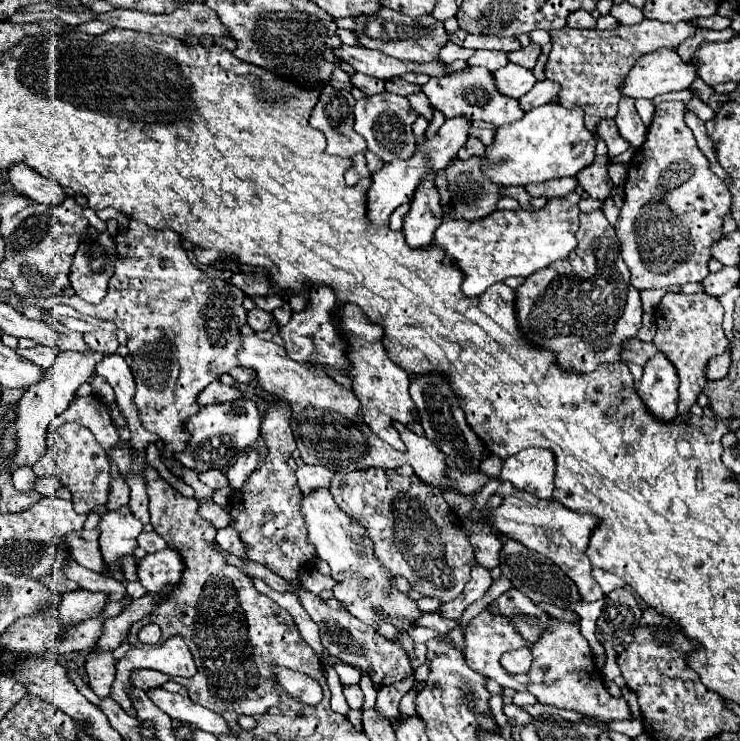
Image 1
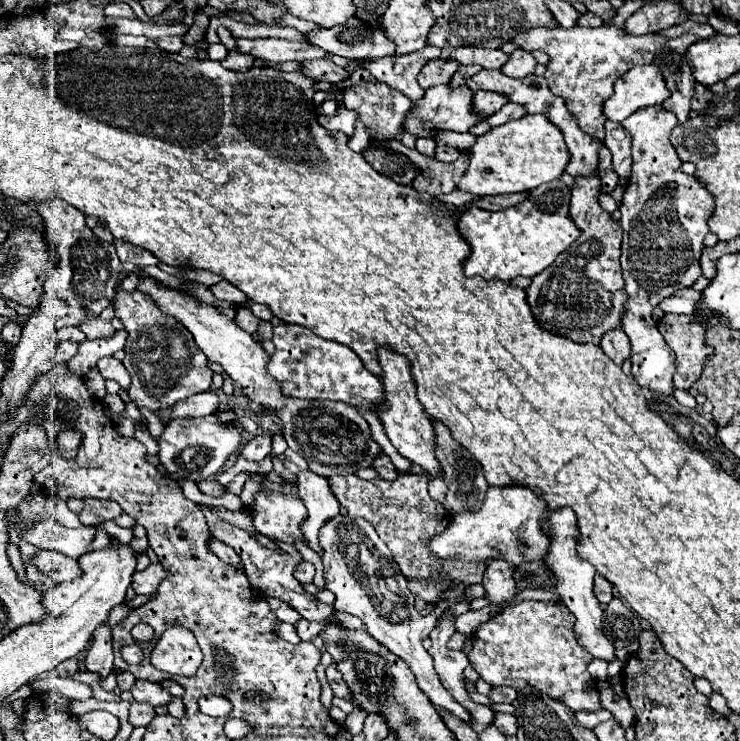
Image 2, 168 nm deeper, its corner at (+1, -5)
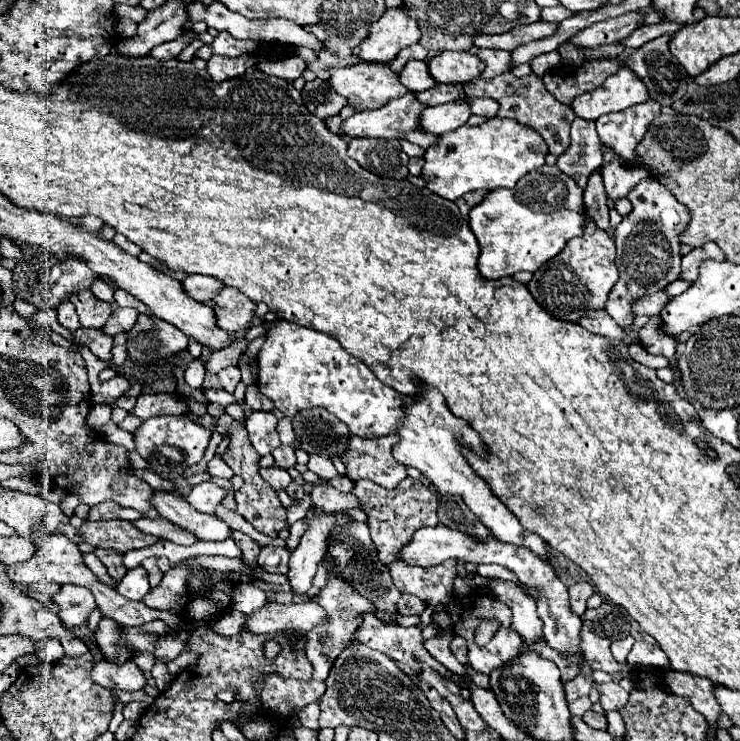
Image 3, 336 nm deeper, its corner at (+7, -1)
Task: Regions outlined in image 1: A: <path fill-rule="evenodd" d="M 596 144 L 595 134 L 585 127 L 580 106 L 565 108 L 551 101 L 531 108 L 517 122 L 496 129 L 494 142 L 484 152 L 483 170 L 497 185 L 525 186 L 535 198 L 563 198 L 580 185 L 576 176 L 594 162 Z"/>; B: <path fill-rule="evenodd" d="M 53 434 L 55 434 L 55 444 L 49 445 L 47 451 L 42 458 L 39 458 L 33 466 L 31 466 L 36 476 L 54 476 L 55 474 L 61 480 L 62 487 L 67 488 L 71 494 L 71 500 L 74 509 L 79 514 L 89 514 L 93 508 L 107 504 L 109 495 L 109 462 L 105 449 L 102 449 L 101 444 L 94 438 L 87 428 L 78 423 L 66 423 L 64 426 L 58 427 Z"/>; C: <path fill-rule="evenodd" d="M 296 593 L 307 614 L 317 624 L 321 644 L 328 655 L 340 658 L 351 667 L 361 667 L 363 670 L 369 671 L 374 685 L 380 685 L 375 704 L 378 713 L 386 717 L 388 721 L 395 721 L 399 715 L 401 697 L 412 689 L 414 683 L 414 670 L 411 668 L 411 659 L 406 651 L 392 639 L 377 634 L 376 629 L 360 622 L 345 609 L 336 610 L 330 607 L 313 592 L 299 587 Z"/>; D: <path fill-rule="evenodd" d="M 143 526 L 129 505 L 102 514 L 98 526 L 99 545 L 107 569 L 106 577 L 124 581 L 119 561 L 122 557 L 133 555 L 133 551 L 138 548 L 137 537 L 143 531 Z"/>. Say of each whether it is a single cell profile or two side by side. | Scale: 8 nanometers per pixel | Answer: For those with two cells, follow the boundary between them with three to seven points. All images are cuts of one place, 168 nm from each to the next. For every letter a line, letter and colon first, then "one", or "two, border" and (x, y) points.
A: two, border (575, 177), (573, 175), (555, 177), (545, 181), (528, 183), (525, 186)
B: two, border (52, 445), (55, 459), (56, 473)
C: two, border (413, 675), (396, 681), (380, 687)
D: one

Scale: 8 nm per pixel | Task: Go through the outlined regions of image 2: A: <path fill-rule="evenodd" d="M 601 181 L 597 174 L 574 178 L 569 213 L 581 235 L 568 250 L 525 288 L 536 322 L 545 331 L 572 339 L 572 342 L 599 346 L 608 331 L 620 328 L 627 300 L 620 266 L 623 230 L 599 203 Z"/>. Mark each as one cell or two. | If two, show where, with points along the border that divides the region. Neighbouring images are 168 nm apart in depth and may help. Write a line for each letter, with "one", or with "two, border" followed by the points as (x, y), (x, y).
A: one

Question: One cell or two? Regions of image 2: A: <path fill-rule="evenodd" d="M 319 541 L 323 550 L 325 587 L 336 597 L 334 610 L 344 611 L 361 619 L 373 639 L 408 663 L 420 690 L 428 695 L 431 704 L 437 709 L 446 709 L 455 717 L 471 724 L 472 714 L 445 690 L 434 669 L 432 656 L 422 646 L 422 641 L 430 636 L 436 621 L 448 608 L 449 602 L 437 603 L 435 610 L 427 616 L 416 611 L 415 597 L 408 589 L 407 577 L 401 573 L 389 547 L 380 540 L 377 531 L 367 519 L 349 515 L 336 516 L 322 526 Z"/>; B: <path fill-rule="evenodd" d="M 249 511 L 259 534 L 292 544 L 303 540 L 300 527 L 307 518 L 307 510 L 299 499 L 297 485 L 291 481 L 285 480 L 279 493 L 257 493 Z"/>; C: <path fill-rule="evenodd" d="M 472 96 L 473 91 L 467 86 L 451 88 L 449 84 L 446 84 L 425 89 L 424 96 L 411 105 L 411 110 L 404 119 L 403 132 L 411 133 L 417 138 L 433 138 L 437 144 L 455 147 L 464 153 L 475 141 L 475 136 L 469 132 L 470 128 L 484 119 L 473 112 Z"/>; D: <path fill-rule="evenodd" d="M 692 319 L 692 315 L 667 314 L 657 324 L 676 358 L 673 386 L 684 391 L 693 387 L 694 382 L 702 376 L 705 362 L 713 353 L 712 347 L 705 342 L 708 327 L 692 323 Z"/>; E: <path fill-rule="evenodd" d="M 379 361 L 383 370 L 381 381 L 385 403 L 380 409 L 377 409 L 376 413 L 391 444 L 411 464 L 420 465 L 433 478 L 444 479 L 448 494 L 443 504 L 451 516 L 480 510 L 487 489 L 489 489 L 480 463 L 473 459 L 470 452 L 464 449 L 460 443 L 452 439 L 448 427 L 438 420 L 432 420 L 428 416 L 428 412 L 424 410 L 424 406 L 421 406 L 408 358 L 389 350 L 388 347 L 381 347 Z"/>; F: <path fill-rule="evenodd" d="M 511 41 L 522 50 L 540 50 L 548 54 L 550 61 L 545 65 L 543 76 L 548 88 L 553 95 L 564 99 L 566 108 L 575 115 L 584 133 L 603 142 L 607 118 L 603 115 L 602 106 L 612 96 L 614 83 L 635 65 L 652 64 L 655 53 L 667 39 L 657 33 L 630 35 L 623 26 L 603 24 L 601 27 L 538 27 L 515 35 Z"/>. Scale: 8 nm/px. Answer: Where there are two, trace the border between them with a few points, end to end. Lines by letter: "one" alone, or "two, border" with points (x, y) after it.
A: one
B: one
C: two, border (468, 132), (438, 131), (433, 137)
D: one
E: two, border (433, 420), (435, 455), (443, 471), (443, 478)
F: one

